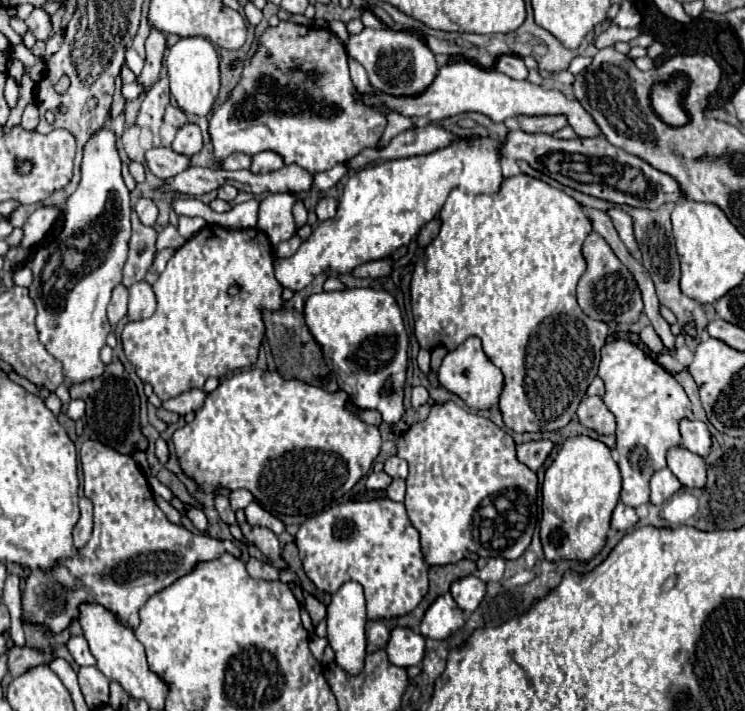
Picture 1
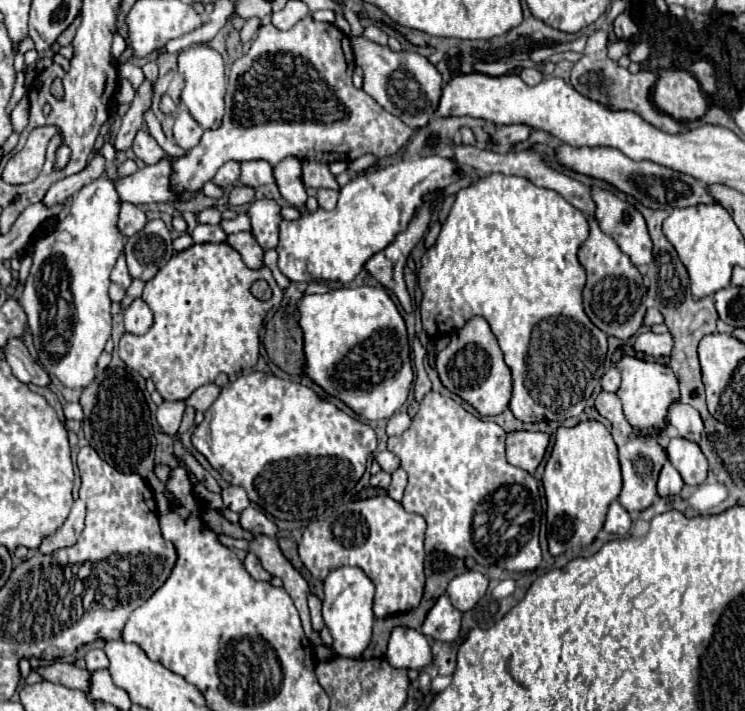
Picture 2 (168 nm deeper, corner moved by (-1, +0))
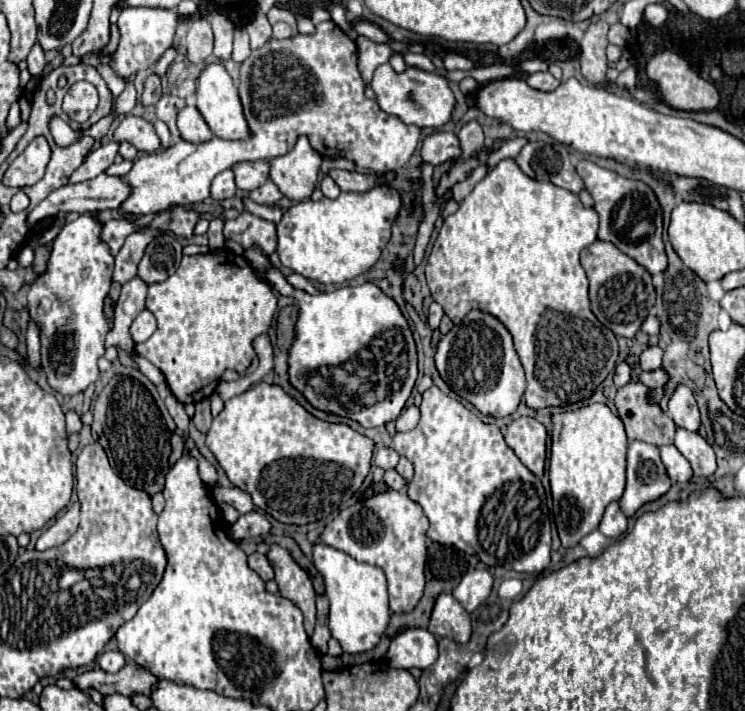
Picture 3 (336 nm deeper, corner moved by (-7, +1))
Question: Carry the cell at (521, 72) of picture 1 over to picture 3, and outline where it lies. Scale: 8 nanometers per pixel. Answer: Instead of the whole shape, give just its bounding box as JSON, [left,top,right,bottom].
[526,71,560,91]

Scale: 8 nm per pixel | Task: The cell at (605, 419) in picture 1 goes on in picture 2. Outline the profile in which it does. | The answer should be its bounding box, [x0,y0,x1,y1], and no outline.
[594,392,634,436]

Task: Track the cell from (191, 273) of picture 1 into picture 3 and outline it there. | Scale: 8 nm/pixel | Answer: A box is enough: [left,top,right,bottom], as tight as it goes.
[146,249,276,403]

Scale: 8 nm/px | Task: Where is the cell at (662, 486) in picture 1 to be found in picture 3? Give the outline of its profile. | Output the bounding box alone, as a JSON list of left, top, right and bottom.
[660,445,692,483]

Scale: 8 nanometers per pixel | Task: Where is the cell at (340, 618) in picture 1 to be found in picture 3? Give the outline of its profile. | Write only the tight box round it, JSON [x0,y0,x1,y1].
[312,543,390,653]

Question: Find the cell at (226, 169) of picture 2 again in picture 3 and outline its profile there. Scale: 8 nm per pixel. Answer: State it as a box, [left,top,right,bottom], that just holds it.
[210,171,236,201]

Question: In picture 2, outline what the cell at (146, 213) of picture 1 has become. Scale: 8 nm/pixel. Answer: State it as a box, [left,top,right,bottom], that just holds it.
[118,204,146,236]

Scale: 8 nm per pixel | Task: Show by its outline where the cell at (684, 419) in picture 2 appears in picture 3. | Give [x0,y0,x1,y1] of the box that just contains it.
[668,385,700,431]

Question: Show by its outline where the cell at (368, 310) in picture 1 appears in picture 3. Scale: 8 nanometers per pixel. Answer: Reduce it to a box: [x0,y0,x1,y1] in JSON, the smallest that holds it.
[288,283,418,429]

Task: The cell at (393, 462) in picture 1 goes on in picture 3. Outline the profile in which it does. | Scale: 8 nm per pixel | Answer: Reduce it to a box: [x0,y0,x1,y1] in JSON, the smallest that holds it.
[374,447,398,469]

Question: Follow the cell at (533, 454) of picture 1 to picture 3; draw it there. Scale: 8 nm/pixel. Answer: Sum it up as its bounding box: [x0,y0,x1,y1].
[504,417,546,477]

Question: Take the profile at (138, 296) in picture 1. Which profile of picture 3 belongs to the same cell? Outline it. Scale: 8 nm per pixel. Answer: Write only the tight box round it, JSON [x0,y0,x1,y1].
[130,309,156,343]

